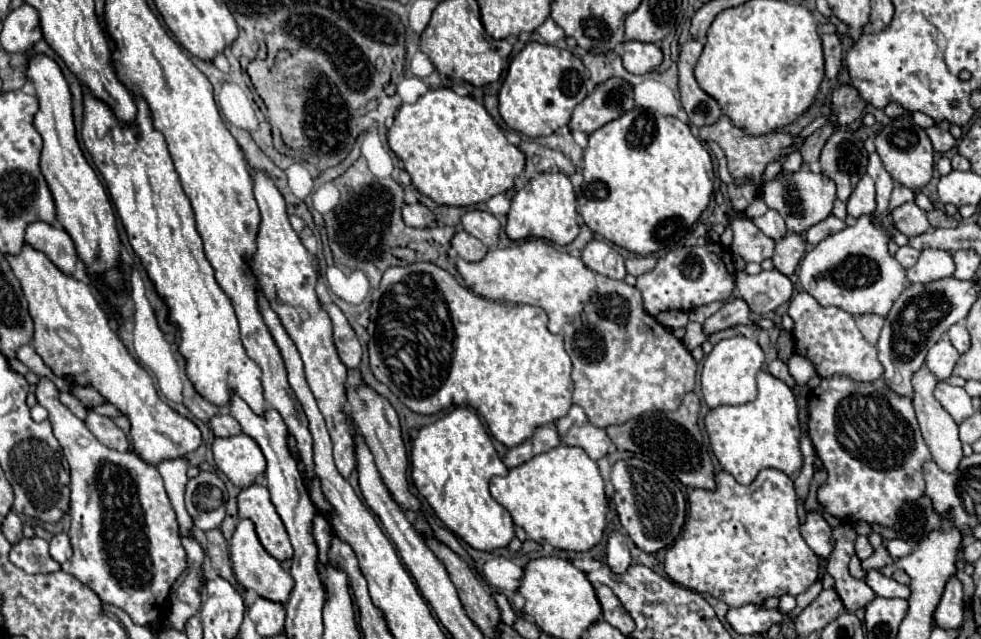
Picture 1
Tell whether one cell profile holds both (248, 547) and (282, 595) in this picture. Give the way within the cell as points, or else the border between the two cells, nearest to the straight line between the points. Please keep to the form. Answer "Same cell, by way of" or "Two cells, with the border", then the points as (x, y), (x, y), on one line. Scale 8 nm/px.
Same cell, by way of (274, 587)

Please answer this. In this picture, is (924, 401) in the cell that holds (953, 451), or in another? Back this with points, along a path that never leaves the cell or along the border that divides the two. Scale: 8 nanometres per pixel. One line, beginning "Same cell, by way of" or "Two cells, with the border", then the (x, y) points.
Same cell, by way of (935, 426)

